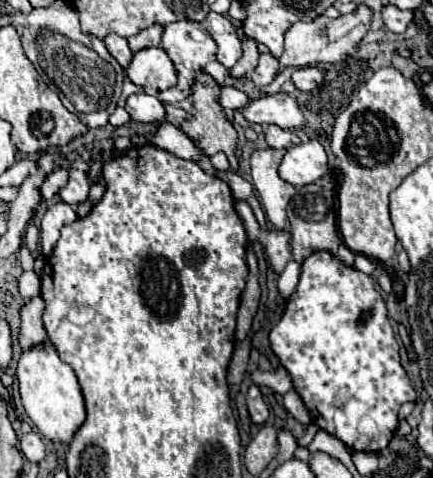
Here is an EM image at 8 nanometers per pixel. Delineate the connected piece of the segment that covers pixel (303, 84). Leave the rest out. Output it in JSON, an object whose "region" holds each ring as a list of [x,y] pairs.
{"region":[[[305,66],[305,68],[297,68],[297,70],[293,72],[291,80],[293,80],[293,84],[295,84],[299,90],[311,92],[311,90],[315,90],[317,86],[321,86],[321,82],[323,82],[323,72],[321,72],[319,68],[315,68],[315,66]]]}

